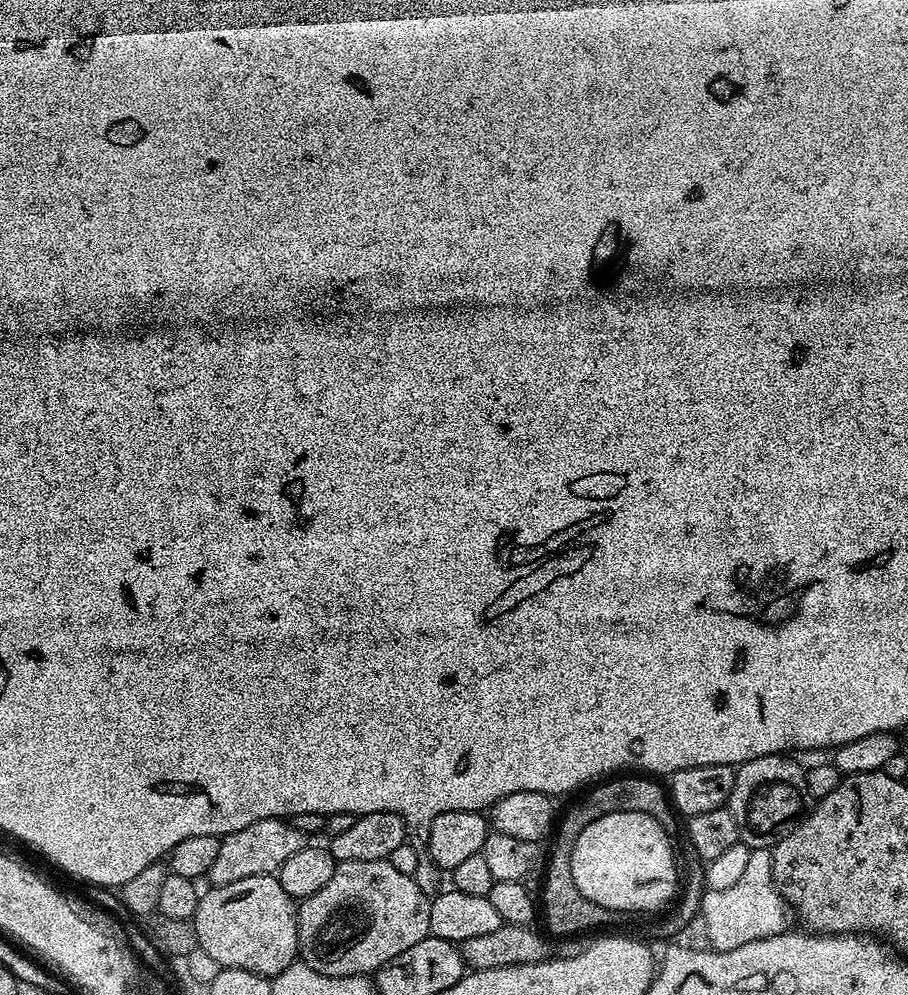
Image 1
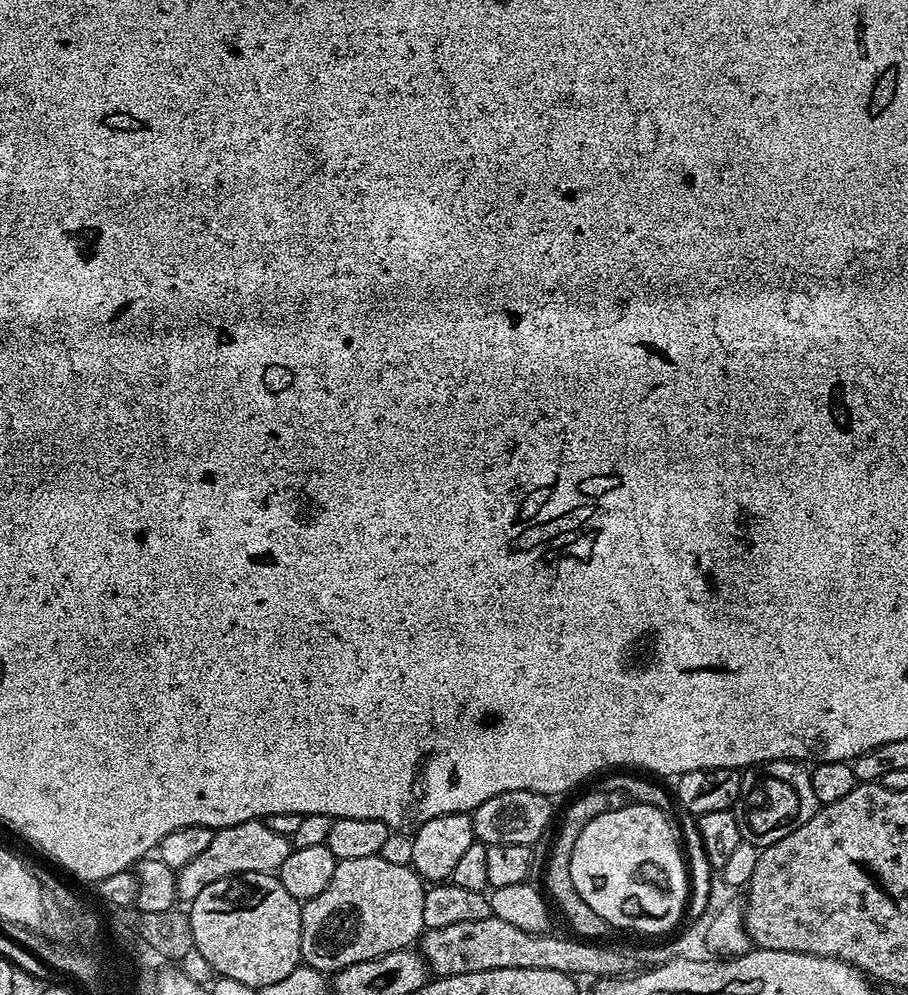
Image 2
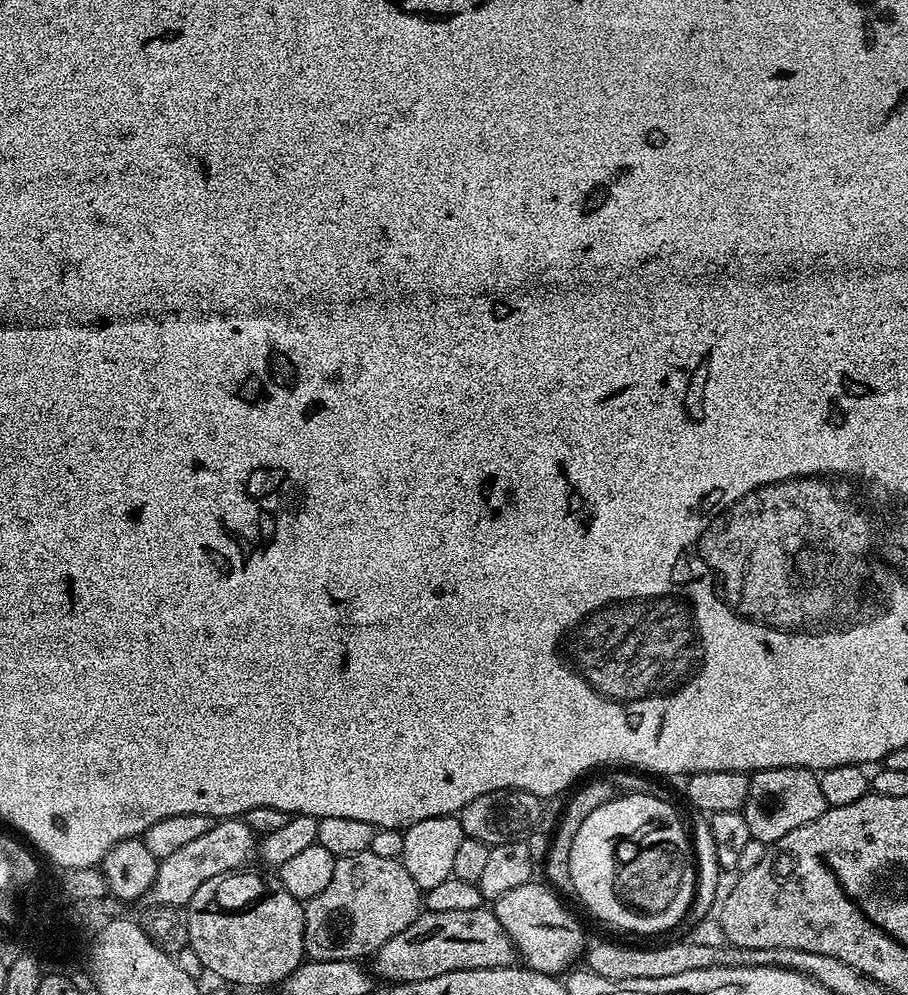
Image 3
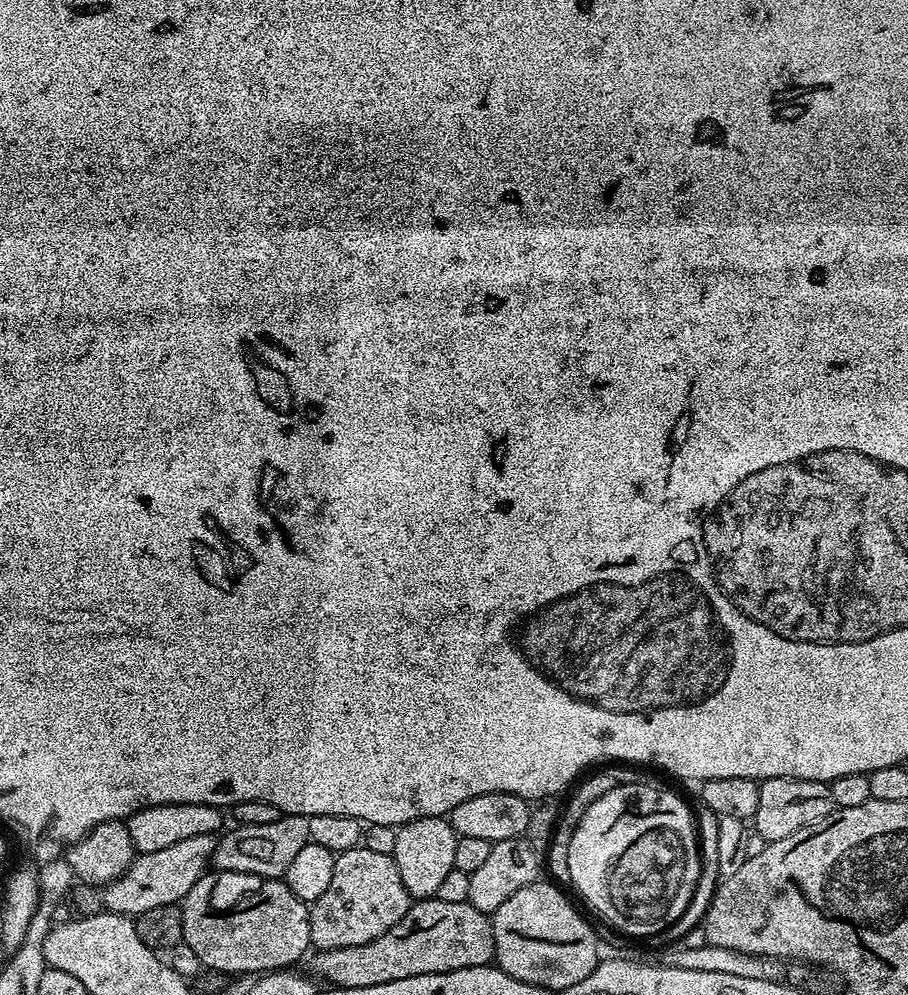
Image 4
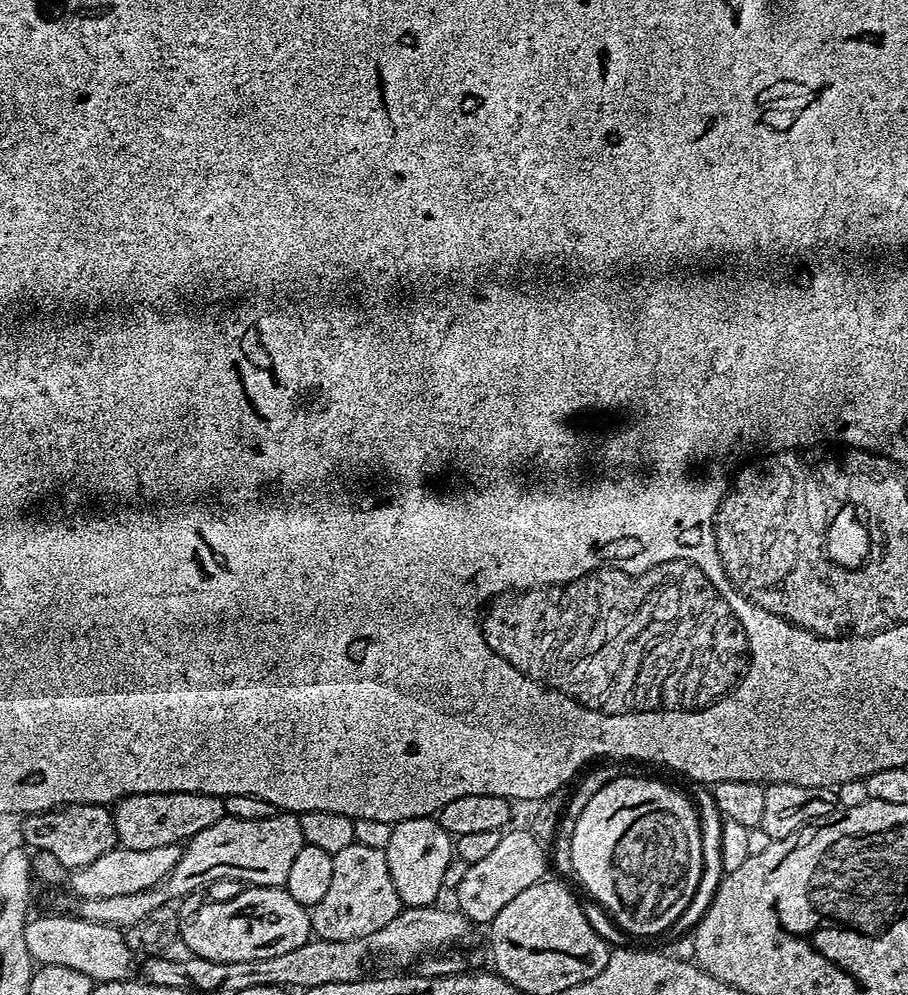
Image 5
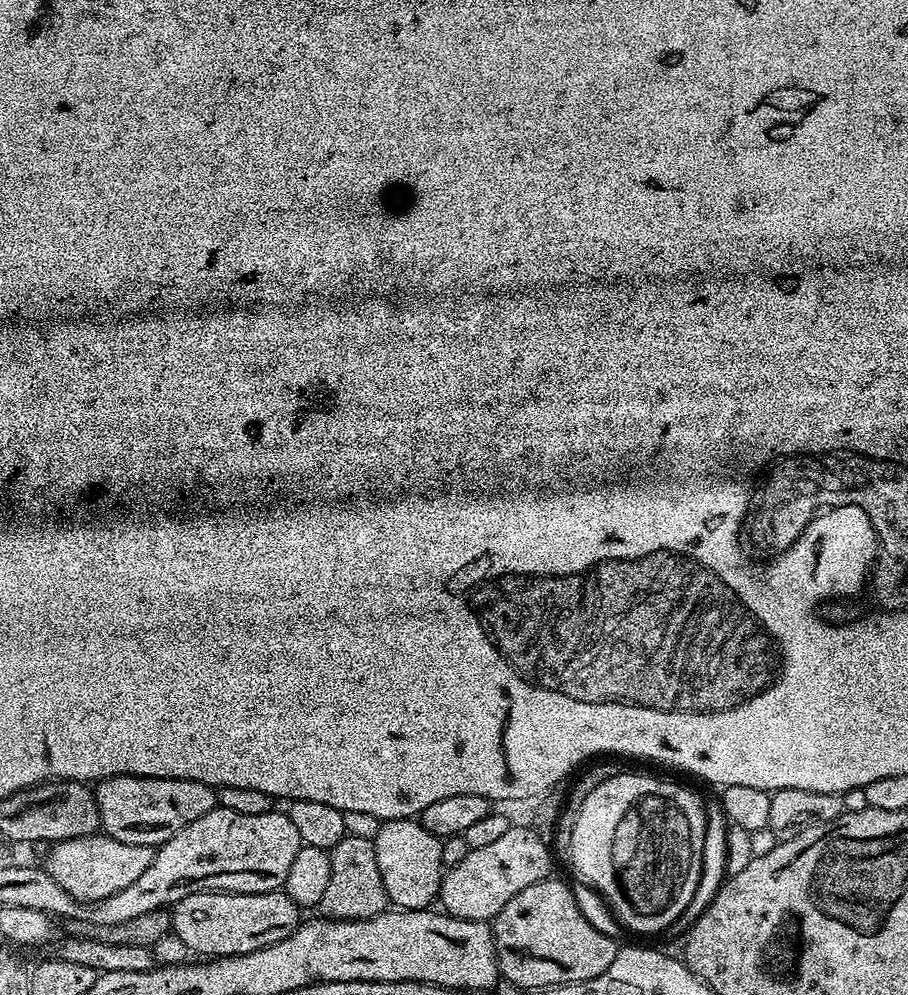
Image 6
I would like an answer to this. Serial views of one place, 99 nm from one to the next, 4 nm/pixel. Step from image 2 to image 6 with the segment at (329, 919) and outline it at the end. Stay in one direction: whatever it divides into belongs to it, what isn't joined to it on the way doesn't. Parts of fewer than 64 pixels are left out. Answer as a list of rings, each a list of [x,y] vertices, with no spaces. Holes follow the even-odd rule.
[[[345,834],[330,849],[330,886],[322,894],[319,911],[330,920],[368,920],[385,911],[390,901],[378,874],[378,858],[371,840]]]

